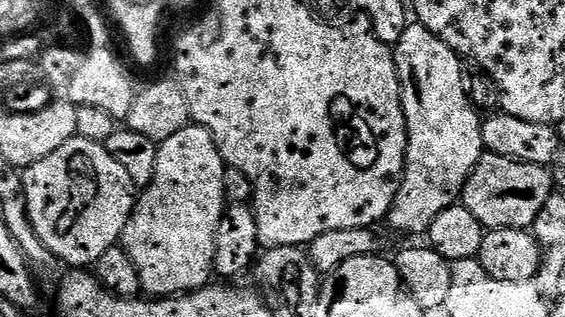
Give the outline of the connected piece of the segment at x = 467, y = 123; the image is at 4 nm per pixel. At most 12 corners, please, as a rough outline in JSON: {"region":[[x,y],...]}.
{"region":[[394,47],[408,161],[387,225],[423,235],[486,151],[462,59]]}

